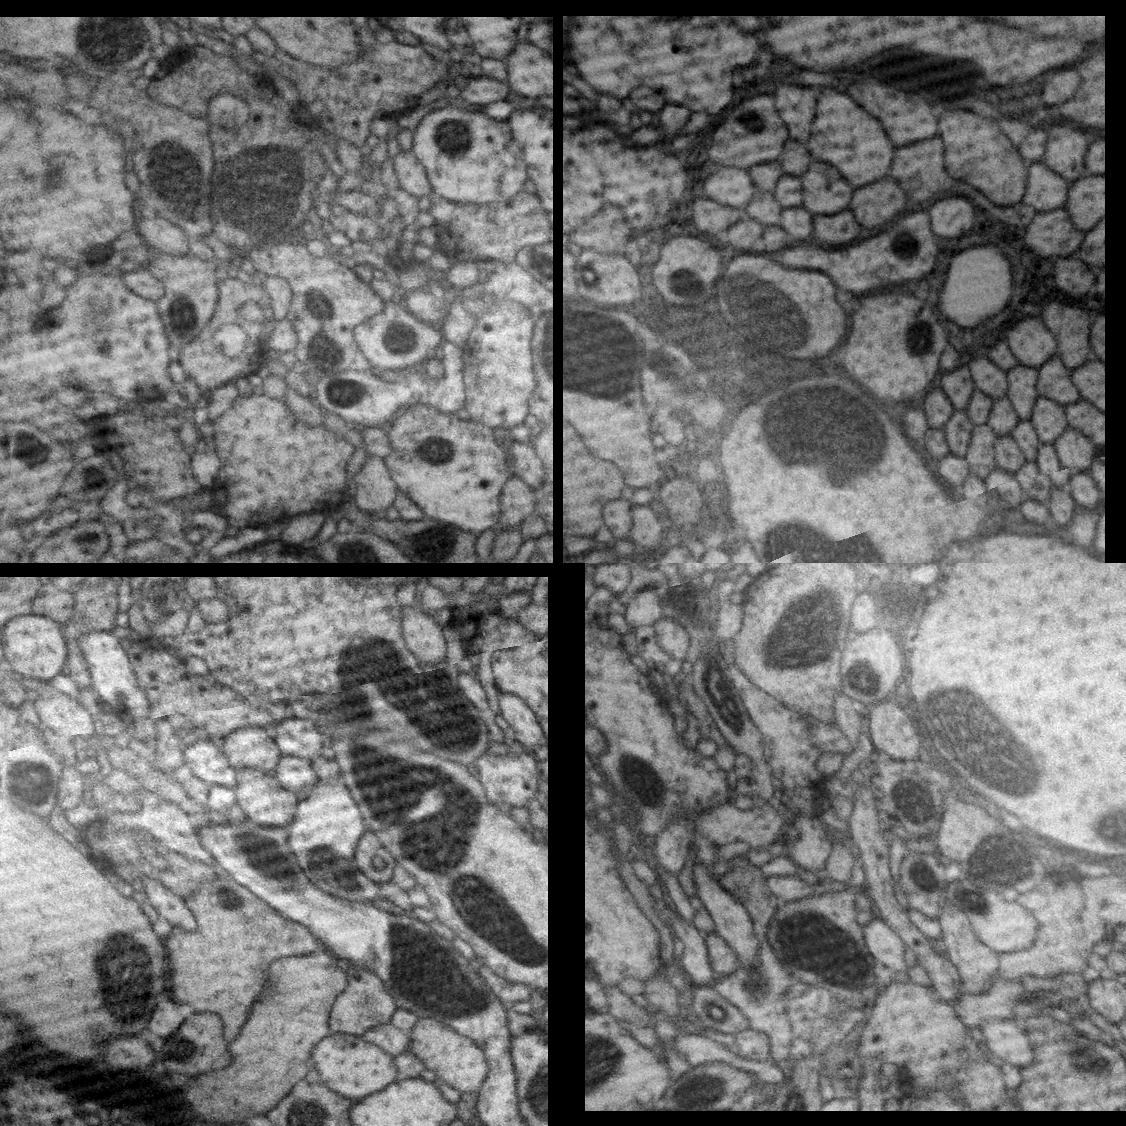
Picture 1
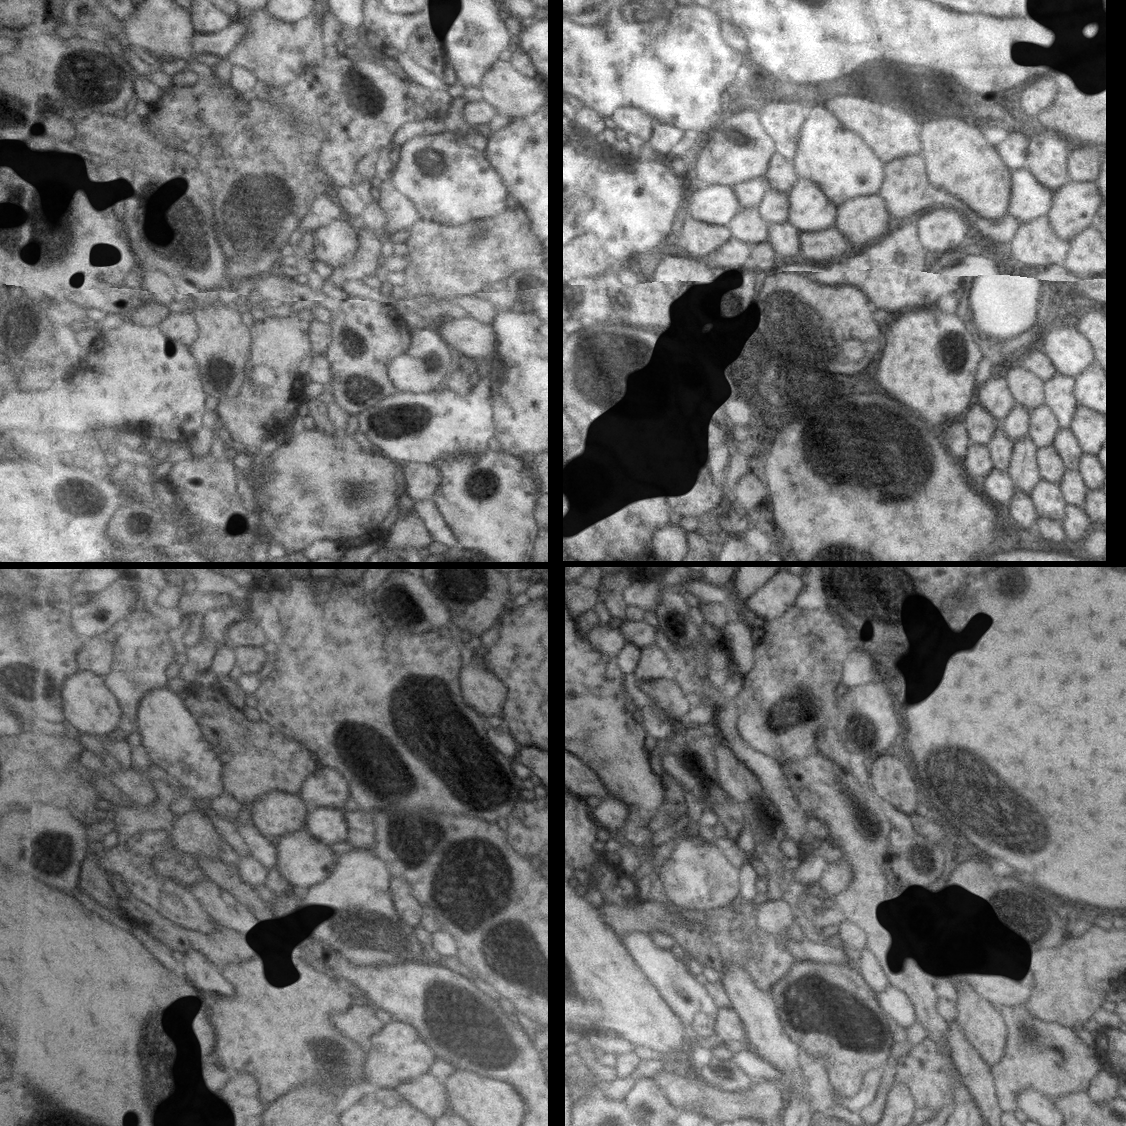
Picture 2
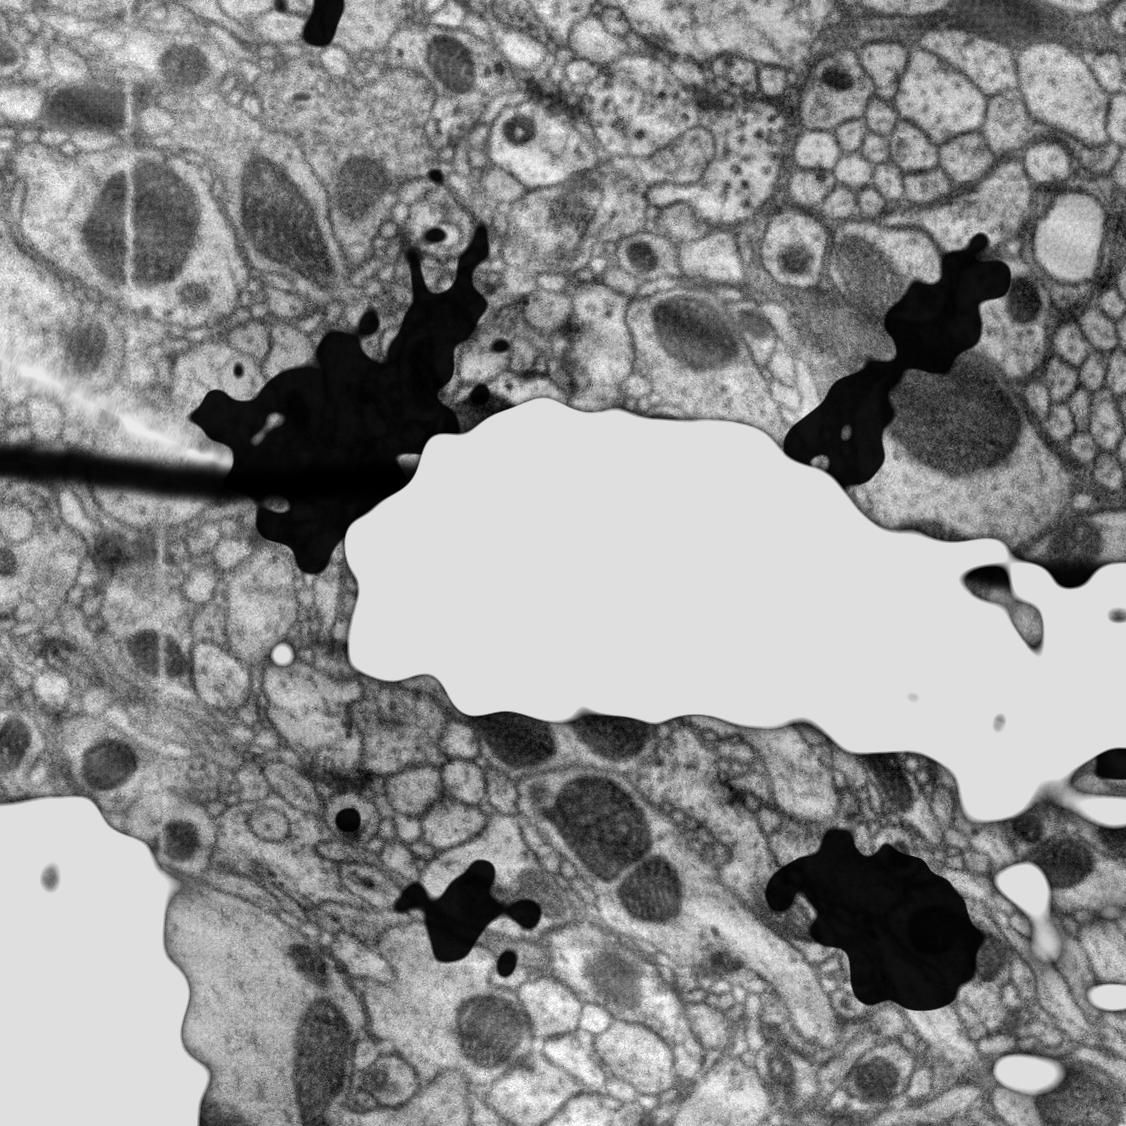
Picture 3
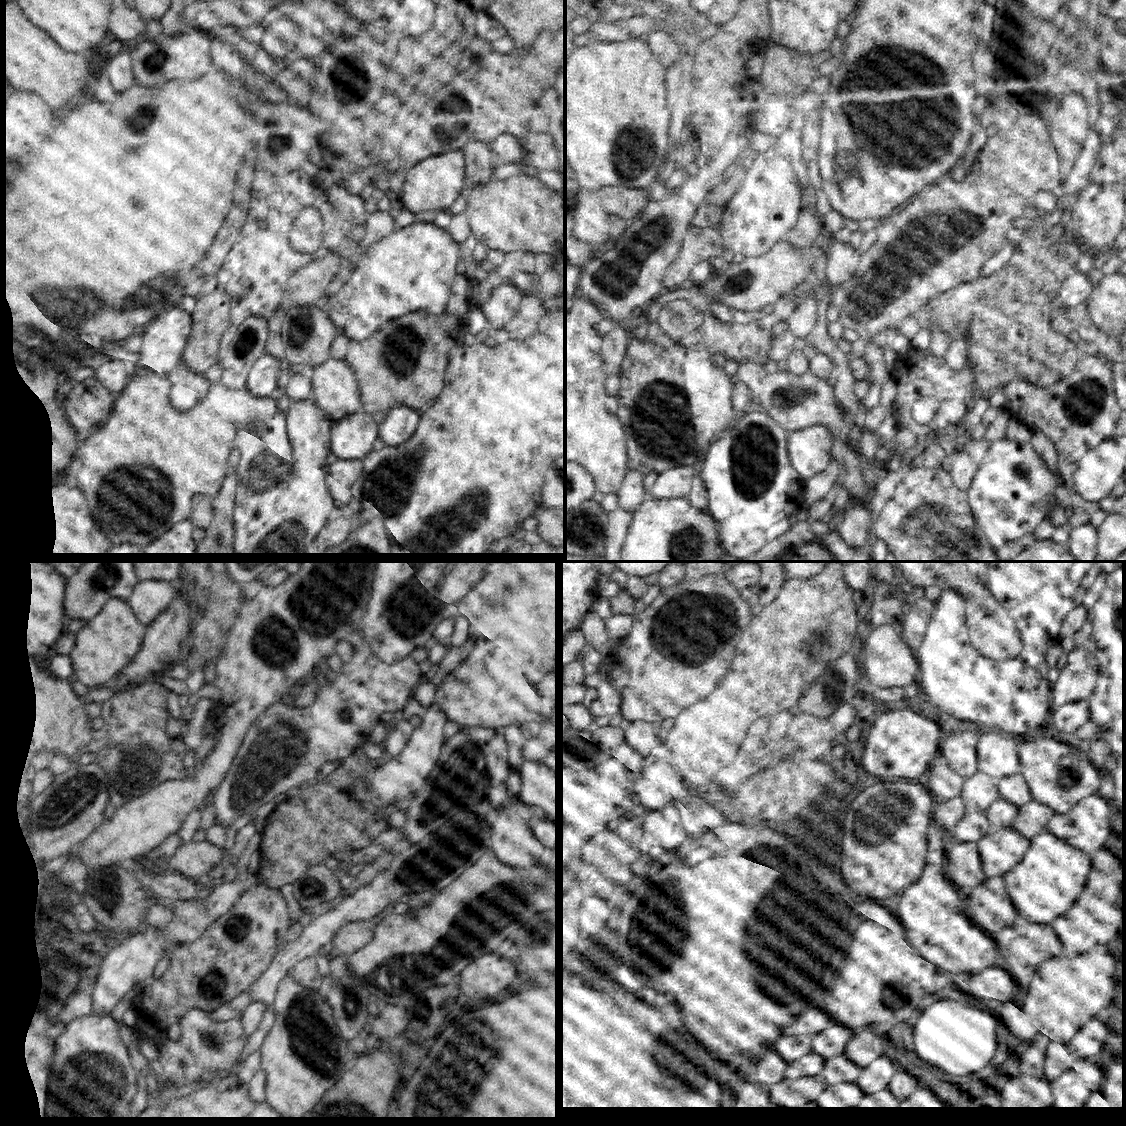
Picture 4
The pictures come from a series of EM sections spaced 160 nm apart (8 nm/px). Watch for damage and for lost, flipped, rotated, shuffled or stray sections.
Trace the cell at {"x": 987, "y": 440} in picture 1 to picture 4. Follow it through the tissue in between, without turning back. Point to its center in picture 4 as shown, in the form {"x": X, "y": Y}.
{"x": 789, "y": 1093}

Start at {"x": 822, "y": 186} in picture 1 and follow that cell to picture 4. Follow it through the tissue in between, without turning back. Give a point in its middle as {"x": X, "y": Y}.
{"x": 1000, "y": 851}

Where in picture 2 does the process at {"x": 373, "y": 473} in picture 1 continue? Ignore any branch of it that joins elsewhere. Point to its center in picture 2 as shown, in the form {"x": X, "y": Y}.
{"x": 410, "y": 531}

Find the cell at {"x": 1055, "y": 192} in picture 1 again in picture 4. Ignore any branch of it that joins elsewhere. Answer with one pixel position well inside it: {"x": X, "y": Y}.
{"x": 1069, "y": 1090}

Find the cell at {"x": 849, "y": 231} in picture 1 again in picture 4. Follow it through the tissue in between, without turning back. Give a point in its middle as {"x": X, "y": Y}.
{"x": 964, "y": 859}

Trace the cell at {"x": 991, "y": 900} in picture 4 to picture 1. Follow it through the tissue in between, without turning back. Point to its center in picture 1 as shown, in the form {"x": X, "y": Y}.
{"x": 876, "y": 205}

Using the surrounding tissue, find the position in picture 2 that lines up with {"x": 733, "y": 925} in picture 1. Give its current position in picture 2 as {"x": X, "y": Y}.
{"x": 744, "y": 988}

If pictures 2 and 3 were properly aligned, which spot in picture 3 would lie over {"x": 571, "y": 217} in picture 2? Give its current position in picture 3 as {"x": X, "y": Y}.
{"x": 679, "y": 173}

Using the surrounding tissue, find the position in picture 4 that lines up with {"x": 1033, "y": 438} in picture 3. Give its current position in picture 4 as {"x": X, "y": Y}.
{"x": 785, "y": 1019}

